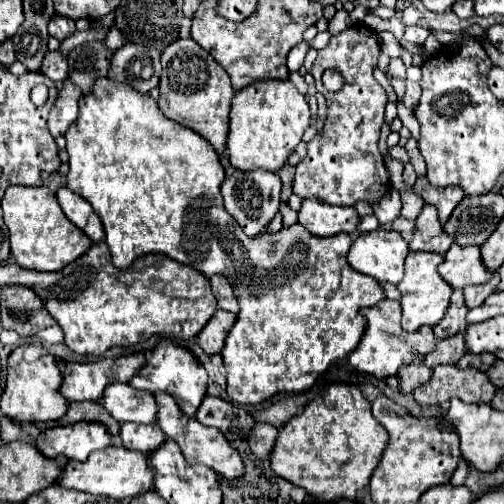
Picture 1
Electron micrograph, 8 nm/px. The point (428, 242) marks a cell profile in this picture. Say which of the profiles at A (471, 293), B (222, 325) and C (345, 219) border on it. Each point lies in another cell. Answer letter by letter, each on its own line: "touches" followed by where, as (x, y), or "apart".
A: apart
B: apart
C: apart

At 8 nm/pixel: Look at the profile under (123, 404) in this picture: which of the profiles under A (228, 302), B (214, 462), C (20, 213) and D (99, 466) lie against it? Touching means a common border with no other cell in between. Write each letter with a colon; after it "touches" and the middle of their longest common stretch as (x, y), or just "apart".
A: apart
B: touches (156, 408)
C: apart
D: apart

